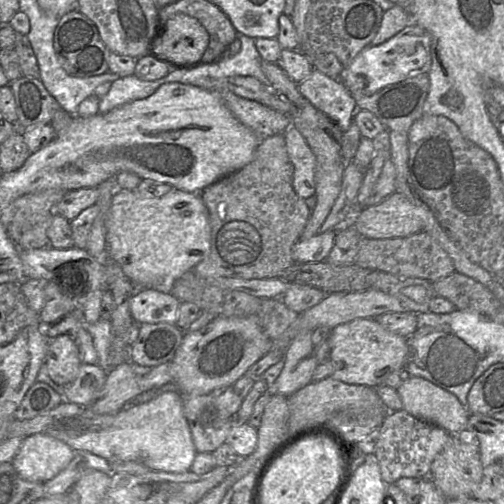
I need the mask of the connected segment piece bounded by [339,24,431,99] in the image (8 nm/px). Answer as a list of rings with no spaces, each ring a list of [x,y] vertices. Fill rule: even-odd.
[[[413,24],[401,30],[384,43],[366,46],[339,75],[340,81],[353,97],[371,95],[388,85],[426,74],[431,67],[430,38],[419,25]]]

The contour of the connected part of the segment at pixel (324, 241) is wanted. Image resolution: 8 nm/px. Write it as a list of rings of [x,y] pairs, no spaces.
[[[336,229],[316,233],[310,238],[298,240],[292,247],[295,263],[318,263],[328,257],[336,237]]]

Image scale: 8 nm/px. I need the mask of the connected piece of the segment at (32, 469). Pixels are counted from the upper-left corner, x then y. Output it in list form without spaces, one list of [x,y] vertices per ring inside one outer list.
[[[37,433],[23,439],[11,463],[21,478],[45,483],[65,469],[75,454],[63,441]]]

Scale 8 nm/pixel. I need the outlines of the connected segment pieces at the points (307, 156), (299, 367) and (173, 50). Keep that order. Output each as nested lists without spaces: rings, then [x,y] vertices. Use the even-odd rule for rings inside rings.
[[[295,127],[286,128],[282,134],[294,168],[293,188],[305,200],[316,194],[316,156],[305,137]]]
[[[312,331],[299,334],[285,351],[284,368],[274,384],[276,393],[288,397],[312,382],[317,360],[311,335]]]
[[[186,14],[170,17],[153,41],[152,52],[174,64],[199,63],[209,45],[209,34],[195,18]]]

